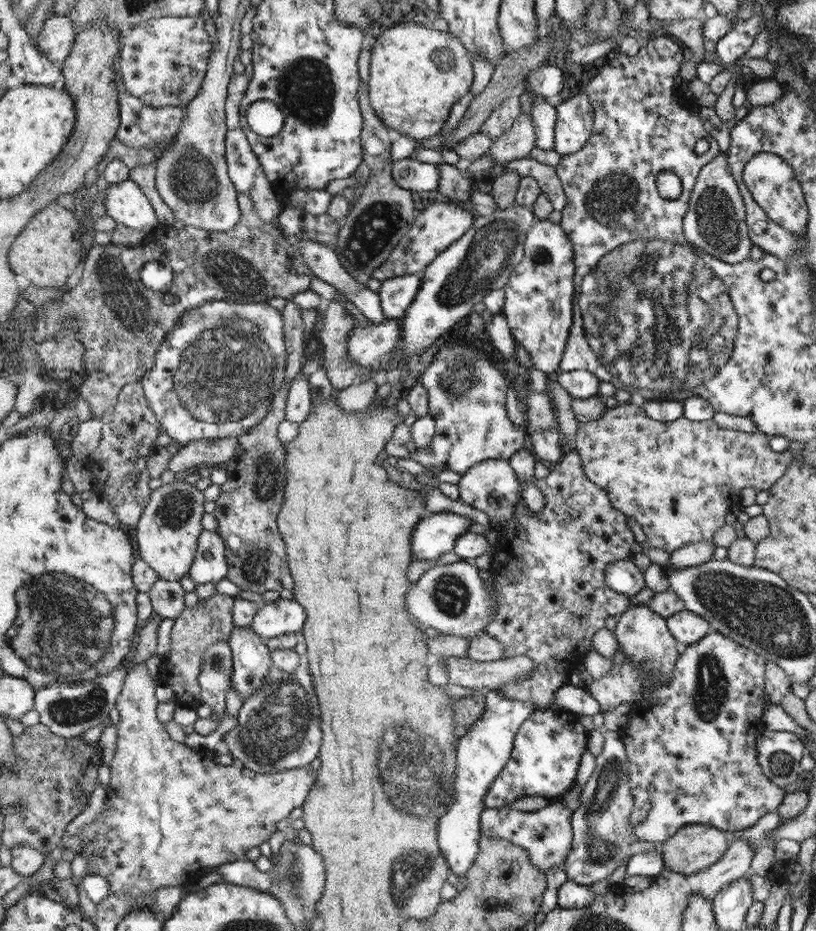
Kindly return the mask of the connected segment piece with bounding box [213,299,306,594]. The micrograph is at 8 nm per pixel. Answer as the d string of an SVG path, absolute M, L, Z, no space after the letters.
M288 299L282 310L282 322L285 330L285 338L288 346L288 370L284 378L285 384L281 390L269 398L270 409L268 409L265 420L260 425L253 426L249 432L240 436L239 450L235 459L228 463L226 472L228 480L220 487L220 494L215 500L216 510L213 513L216 517L216 532L223 538L227 545L227 565L228 571L226 579L230 580L238 589L248 592L258 592L264 594L268 591L283 591L284 589L293 591L295 583L290 573L287 561L286 545L278 527L278 519L281 507L284 503L286 486L286 447L278 438L278 427L286 418L286 403L289 384L297 376L306 360L304 340L305 326L303 321L303 310L292 300Z

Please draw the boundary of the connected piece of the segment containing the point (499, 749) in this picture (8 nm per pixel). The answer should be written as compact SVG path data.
M484 691L484 695L484 714L480 720L470 725L466 734L458 740L457 771L453 792L451 792L451 806L441 816L438 824L440 850L448 859L448 866L452 872L461 879L470 870L478 854L478 842L482 835L479 822L485 809L485 794L500 771L507 765L520 725L535 710L532 703L507 699L496 691Z

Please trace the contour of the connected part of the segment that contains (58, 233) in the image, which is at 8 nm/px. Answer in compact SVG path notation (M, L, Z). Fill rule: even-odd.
M56 202L30 221L26 230L11 248L11 265L29 279L36 287L63 288L78 270L84 258L84 244L78 238L80 220L75 211L68 210Z

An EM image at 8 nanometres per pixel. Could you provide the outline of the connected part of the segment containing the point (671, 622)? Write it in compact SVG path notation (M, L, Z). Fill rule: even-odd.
M686 608L668 617L667 627L676 640L687 645L697 643L712 631L707 619Z

